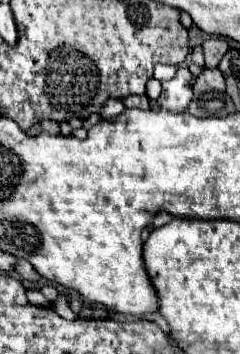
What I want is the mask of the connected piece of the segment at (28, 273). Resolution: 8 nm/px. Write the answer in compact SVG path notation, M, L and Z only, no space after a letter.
M18 260L16 272L18 272L24 280L28 280L28 282L38 282L38 280L40 280L40 274L38 274L38 272L34 270L34 266L30 266L30 262L26 262L26 260Z

